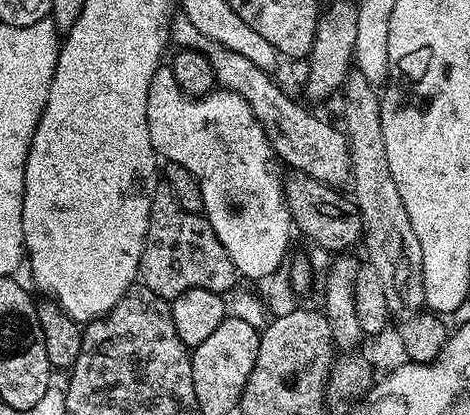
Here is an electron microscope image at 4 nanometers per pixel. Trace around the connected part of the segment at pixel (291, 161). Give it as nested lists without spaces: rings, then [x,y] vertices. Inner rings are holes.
[[[183,17],[173,20],[171,39],[181,49],[195,49],[201,51],[211,61],[213,77],[218,88],[234,91],[247,105],[251,105],[251,113],[259,121],[259,125],[267,133],[269,143],[273,146],[273,154],[277,156],[286,168],[307,173],[307,177],[315,177],[315,181],[323,181],[329,187],[344,188],[351,179],[349,163],[349,140],[344,130],[324,123],[317,115],[308,111],[310,108],[304,102],[296,103],[279,84],[275,83],[268,72],[247,61],[247,57],[240,56],[231,49],[203,37],[191,21]]]

